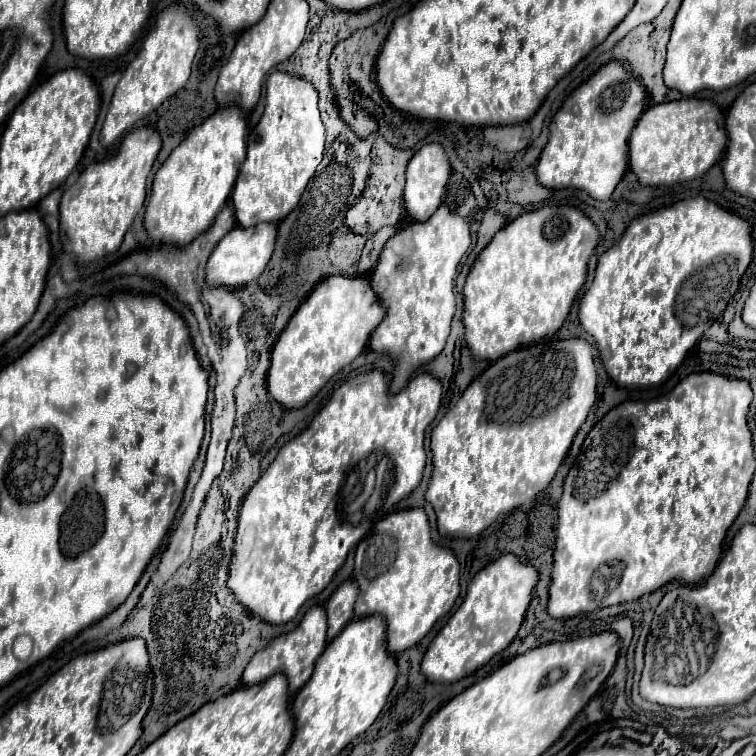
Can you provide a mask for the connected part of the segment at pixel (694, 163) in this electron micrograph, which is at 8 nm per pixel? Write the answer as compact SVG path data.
M680 99L646 109L630 135L630 169L644 185L674 185L700 179L726 151L724 121L720 107L706 99Z

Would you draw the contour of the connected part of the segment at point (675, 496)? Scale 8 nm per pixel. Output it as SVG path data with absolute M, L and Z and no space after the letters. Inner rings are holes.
M692 373L670 395L652 403L620 403L592 427L558 501L558 533L546 609L552 617L574 617L600 607L634 601L670 581L694 585L714 571L722 555L726 531L742 511L754 475L752 433L746 423L750 401L752 389L742 379Z

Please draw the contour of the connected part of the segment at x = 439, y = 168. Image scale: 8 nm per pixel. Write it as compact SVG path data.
M440 143L424 145L410 159L408 169L406 169L406 187L404 187L404 205L406 205L406 211L410 217L414 217L416 221L426 221L436 213L436 209L442 203L444 187L450 179L450 173L452 173L450 161L448 161L448 155Z

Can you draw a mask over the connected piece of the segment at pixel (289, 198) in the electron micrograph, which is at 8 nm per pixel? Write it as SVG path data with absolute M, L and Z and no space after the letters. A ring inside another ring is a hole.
M272 73L266 83L266 105L260 123L254 129L256 141L248 145L248 155L240 167L232 205L238 225L248 229L256 223L282 221L300 201L308 181L324 155L326 131L318 111L318 91L302 77Z

